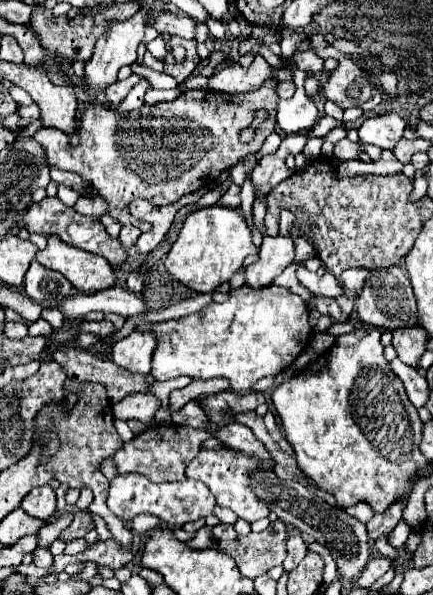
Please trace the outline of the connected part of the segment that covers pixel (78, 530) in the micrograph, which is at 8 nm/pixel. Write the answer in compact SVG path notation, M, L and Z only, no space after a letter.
M79 510L75 512L75 518L71 522L69 528L65 528L61 534L59 534L59 540L63 542L71 542L71 540L77 540L77 538L83 538L89 530L93 530L95 524L93 524L93 518L85 518L85 510Z

